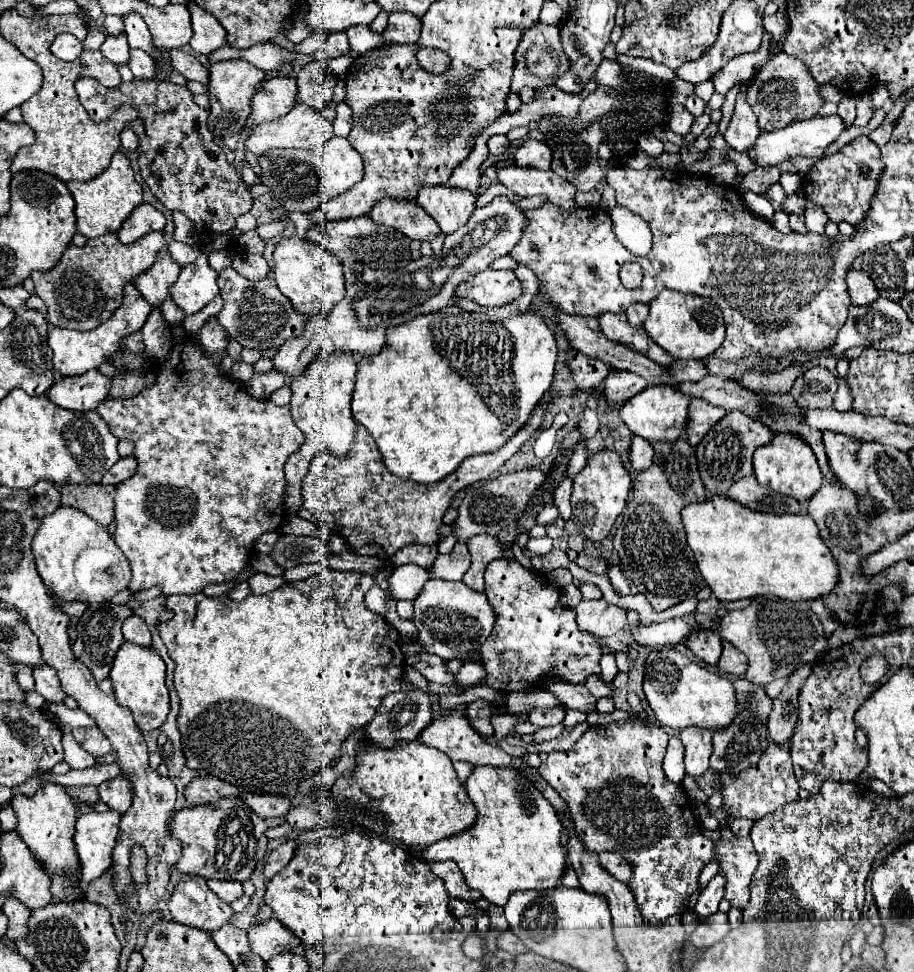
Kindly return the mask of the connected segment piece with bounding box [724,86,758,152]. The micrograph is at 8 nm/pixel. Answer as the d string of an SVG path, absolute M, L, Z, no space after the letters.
M748 86L742 88L742 92L738 94L738 102L736 102L736 110L734 116L728 124L728 130L724 134L726 142L736 150L736 152L746 152L752 142L758 138L758 126L756 126L756 116L752 112L752 108L748 106L744 94L746 94Z

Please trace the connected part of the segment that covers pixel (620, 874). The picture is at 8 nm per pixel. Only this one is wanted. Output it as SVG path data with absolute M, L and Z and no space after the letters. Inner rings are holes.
M604 852L600 854L600 864L620 882L628 882L632 876L632 868L630 864L618 854L618 852Z

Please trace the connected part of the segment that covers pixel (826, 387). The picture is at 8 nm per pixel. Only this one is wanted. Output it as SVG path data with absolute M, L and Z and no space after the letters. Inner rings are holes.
M814 366L794 382L790 394L802 408L830 408L836 388L836 378L826 368Z

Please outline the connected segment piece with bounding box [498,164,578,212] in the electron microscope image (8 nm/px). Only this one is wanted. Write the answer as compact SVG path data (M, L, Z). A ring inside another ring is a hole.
M514 164L498 170L498 180L518 196L546 196L548 202L556 204L562 210L576 212L578 204L574 200L576 186L568 184L566 178L560 178L552 170L536 168L518 168Z

